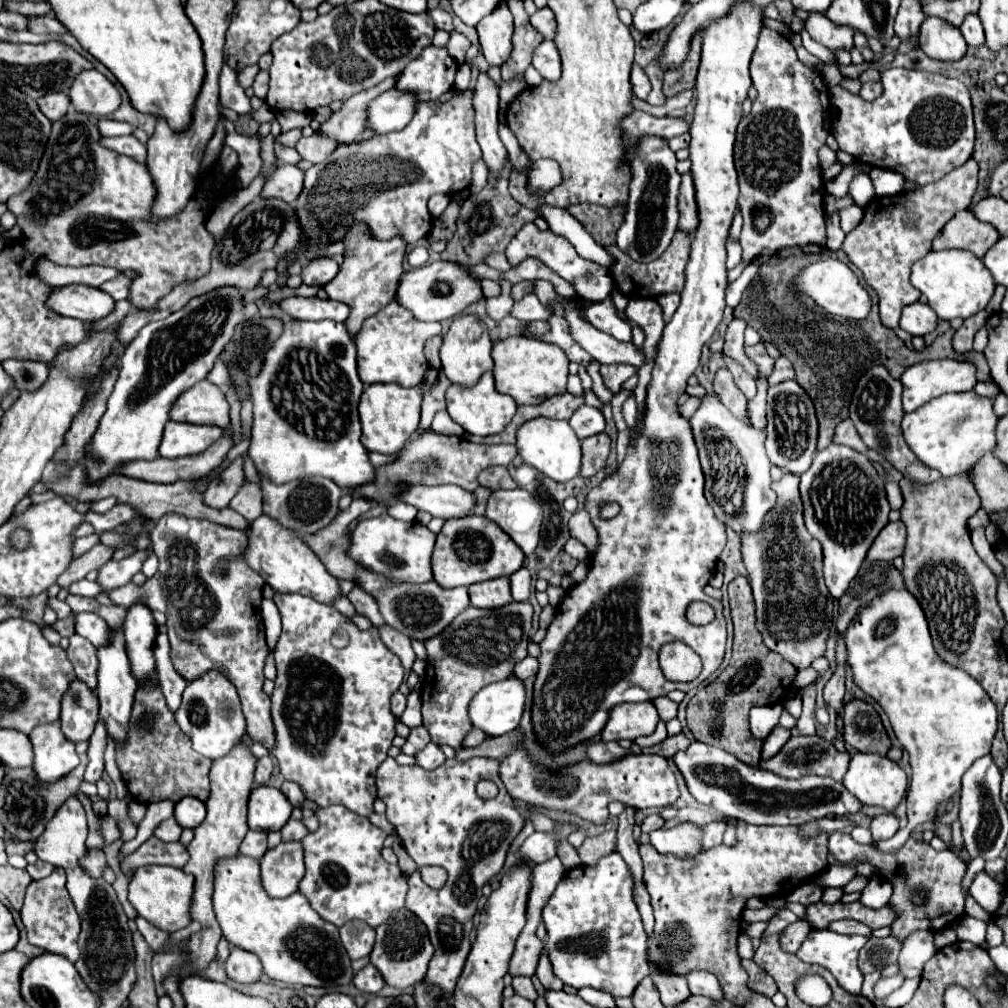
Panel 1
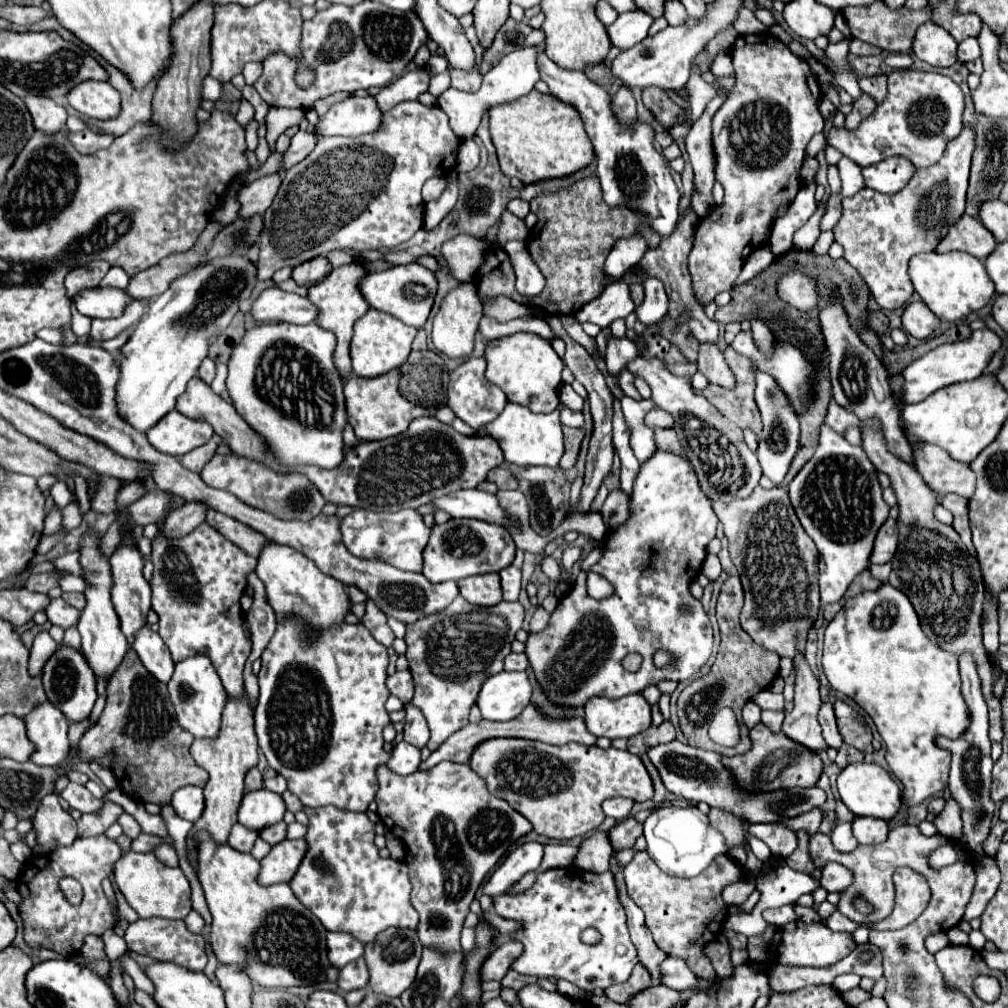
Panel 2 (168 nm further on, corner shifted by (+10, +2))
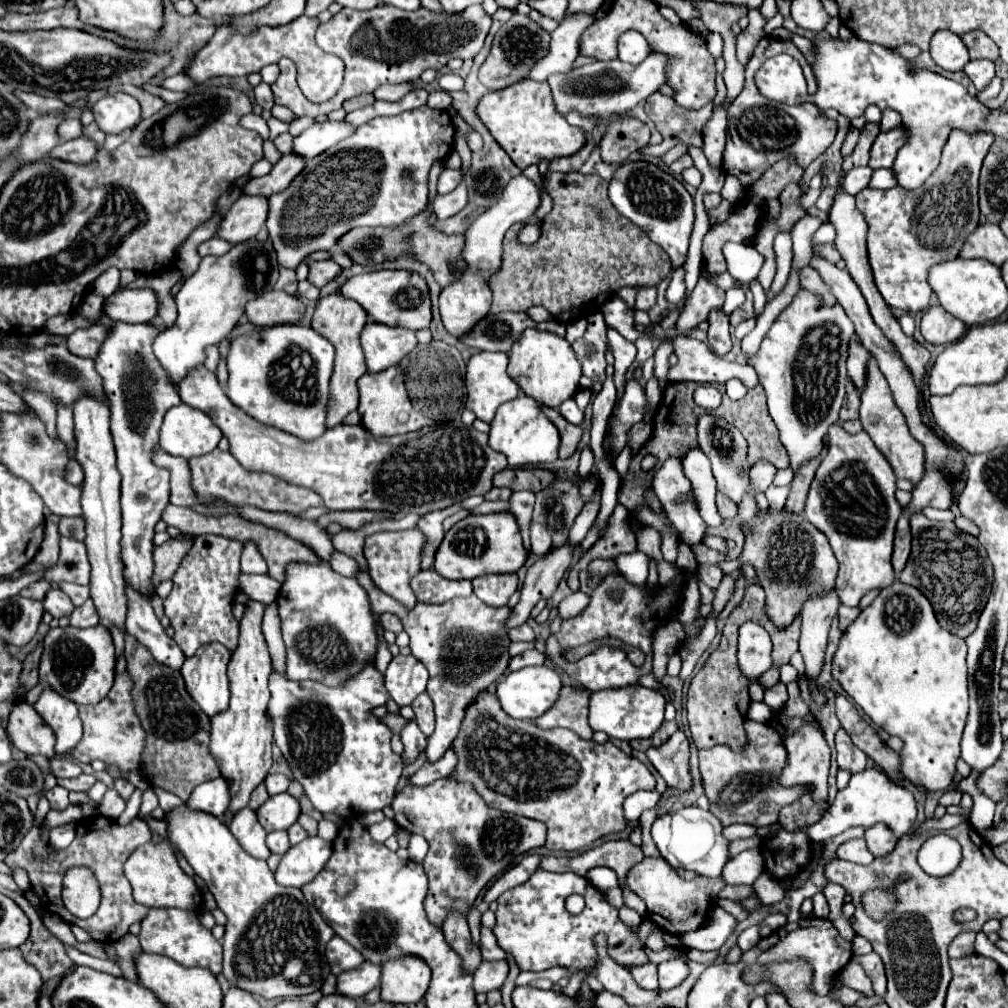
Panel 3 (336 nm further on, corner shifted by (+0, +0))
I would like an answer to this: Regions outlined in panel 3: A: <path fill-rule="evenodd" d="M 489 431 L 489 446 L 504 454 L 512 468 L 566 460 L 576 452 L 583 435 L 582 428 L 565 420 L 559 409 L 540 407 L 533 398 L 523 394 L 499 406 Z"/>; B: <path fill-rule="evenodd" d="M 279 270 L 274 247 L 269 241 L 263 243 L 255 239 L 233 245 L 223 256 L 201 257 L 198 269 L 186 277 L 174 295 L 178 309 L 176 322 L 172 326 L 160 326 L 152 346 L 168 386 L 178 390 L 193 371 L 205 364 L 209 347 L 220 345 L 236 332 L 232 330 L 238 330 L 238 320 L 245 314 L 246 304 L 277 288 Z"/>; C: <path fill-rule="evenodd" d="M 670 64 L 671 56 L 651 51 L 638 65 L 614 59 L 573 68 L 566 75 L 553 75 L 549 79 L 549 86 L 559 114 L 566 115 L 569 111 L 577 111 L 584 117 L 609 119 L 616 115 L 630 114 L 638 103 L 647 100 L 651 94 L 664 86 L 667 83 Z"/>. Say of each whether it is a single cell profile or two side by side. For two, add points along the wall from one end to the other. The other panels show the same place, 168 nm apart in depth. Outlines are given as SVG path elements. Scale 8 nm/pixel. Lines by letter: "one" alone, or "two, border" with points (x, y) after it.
A: two, border (542, 407), (541, 410), (557, 428), (559, 433), (559, 458)
B: one
C: one

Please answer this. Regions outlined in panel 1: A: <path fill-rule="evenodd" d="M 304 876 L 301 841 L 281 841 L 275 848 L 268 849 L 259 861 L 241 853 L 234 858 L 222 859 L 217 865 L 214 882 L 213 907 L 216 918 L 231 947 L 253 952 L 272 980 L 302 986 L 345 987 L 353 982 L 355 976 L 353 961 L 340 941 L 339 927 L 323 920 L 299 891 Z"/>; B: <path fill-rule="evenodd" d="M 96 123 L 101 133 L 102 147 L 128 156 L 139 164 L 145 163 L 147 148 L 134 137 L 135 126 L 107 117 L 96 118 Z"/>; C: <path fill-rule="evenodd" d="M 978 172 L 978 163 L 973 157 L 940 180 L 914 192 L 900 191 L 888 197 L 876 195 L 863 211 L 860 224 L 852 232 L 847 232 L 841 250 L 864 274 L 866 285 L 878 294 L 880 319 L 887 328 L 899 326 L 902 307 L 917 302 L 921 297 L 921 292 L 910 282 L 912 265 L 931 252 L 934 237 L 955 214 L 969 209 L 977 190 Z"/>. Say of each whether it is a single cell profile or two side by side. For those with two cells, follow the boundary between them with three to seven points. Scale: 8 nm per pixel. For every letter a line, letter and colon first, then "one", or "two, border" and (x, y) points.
A: two, border (259, 861), (262, 887), (271, 896), (276, 898), (286, 897), (291, 893), (299, 891)
B: two, border (133, 135), (117, 136), (101, 137)
C: one

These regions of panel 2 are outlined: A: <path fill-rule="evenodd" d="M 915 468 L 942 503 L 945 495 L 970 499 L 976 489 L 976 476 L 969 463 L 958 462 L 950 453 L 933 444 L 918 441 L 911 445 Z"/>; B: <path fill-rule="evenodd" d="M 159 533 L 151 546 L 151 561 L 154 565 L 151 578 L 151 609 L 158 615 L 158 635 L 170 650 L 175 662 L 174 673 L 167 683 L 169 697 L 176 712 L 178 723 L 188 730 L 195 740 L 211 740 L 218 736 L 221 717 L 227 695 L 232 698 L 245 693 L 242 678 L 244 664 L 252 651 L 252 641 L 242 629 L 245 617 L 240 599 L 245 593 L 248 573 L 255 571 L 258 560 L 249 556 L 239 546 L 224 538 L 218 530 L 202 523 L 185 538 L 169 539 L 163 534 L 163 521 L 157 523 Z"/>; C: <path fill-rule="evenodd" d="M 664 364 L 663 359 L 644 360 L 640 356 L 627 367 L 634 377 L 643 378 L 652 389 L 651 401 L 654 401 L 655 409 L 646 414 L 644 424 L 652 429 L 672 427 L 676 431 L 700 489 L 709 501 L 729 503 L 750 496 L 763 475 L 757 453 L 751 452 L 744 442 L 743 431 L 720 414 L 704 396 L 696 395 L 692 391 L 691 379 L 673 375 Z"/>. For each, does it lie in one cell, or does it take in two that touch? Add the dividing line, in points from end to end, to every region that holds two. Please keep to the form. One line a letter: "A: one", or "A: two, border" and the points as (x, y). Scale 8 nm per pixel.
A: one
B: two, border (175, 663), (194, 653), (203, 653), (213, 665), (227, 694)
C: two, border (655, 406), (661, 407), (671, 416), (673, 420), (672, 427)

